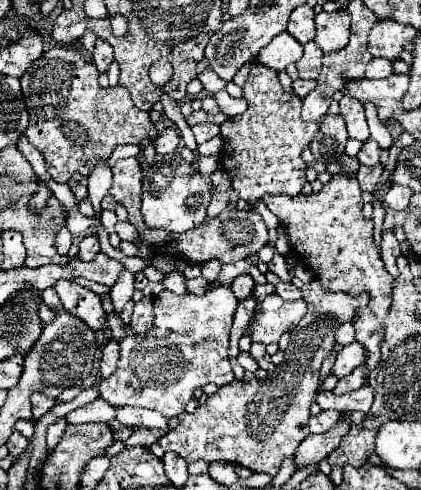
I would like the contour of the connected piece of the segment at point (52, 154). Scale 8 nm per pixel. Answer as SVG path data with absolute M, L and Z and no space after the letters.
M57 45L45 51L21 77L21 89L31 117L25 137L41 151L47 171L57 183L67 183L75 171L87 177L99 159L109 159L115 145L139 145L143 139L158 136L149 115L135 107L125 87L99 87L97 67L77 45Z

